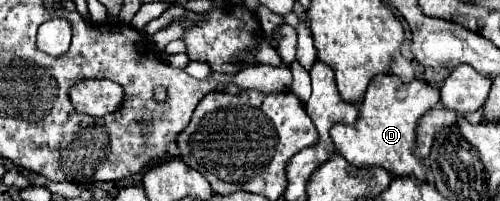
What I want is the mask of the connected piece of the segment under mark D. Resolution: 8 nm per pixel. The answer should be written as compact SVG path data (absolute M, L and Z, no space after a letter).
M382 73L380 77L372 79L372 85L368 85L356 123L354 125L346 125L346 123L332 125L330 137L338 153L354 167L382 165L394 177L414 175L416 179L424 181L426 179L424 165L420 159L414 157L416 123L438 101L440 101L440 93L436 87L420 79L412 79L406 83L394 73Z

